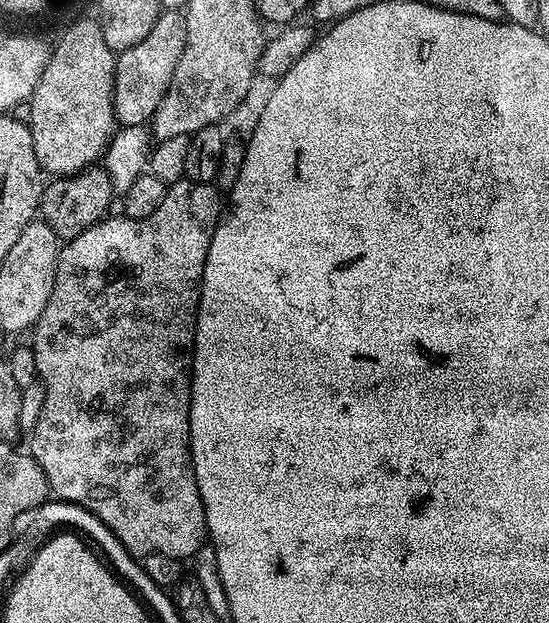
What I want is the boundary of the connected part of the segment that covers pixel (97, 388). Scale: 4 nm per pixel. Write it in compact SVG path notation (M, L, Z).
M178 179L165 188L163 202L151 217L127 219L106 217L83 229L74 239L60 248L54 275L54 287L47 300L34 333L35 365L37 377L45 387L46 399L41 419L31 430L33 460L41 466L49 482L50 492L58 500L77 503L87 508L103 521L119 537L119 541L138 561L149 554L162 554L182 561L192 560L201 544L206 542L205 510L199 497L199 485L195 481L193 454L189 448L189 410L191 409L191 385L193 384L193 346L197 328L197 310L201 296L203 269L207 261L207 249L211 237L223 214L223 195L213 183L196 183L190 179Z

